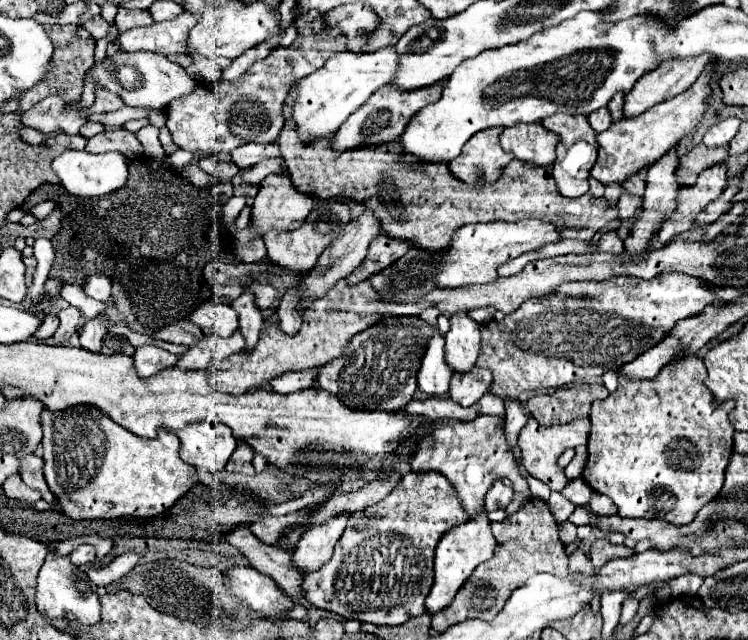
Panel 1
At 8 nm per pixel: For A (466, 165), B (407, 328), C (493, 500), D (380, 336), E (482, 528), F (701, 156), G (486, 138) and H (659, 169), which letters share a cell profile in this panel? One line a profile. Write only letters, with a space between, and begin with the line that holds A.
A G
B D
C
E
F
H

